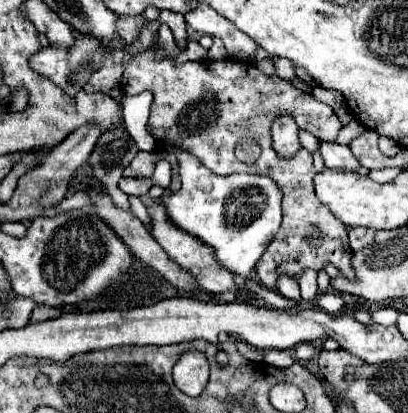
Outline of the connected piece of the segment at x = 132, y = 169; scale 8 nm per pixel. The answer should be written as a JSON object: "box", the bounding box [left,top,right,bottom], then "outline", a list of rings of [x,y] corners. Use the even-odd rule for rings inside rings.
{"box":[124,151,158,177],"outline":[[[140,151],[136,155],[136,159],[130,163],[130,167],[124,169],[124,177],[152,177],[156,161],[158,161],[158,157],[154,153]]]}

